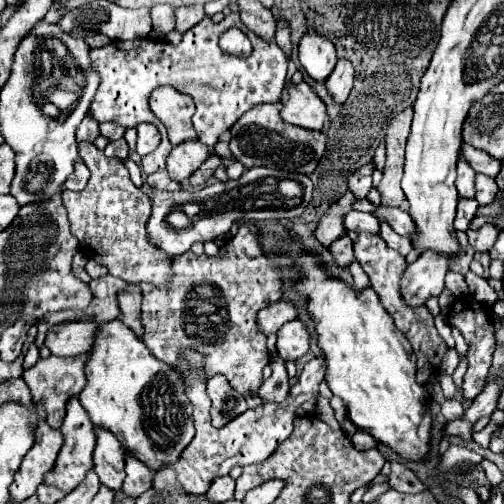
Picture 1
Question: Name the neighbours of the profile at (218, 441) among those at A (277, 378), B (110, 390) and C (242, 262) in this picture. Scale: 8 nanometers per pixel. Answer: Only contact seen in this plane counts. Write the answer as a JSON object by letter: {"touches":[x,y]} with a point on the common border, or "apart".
{"A":{"touches":[279,402]},"B":{"touches":[192,417]},"C":{"touches":[185,359]}}

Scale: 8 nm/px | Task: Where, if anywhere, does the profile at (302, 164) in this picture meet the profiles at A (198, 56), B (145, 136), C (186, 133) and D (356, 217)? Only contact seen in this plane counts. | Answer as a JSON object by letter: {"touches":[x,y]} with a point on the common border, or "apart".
{"A":{"touches":[251,108]},"B":"apart","C":"apart","D":"apart"}

